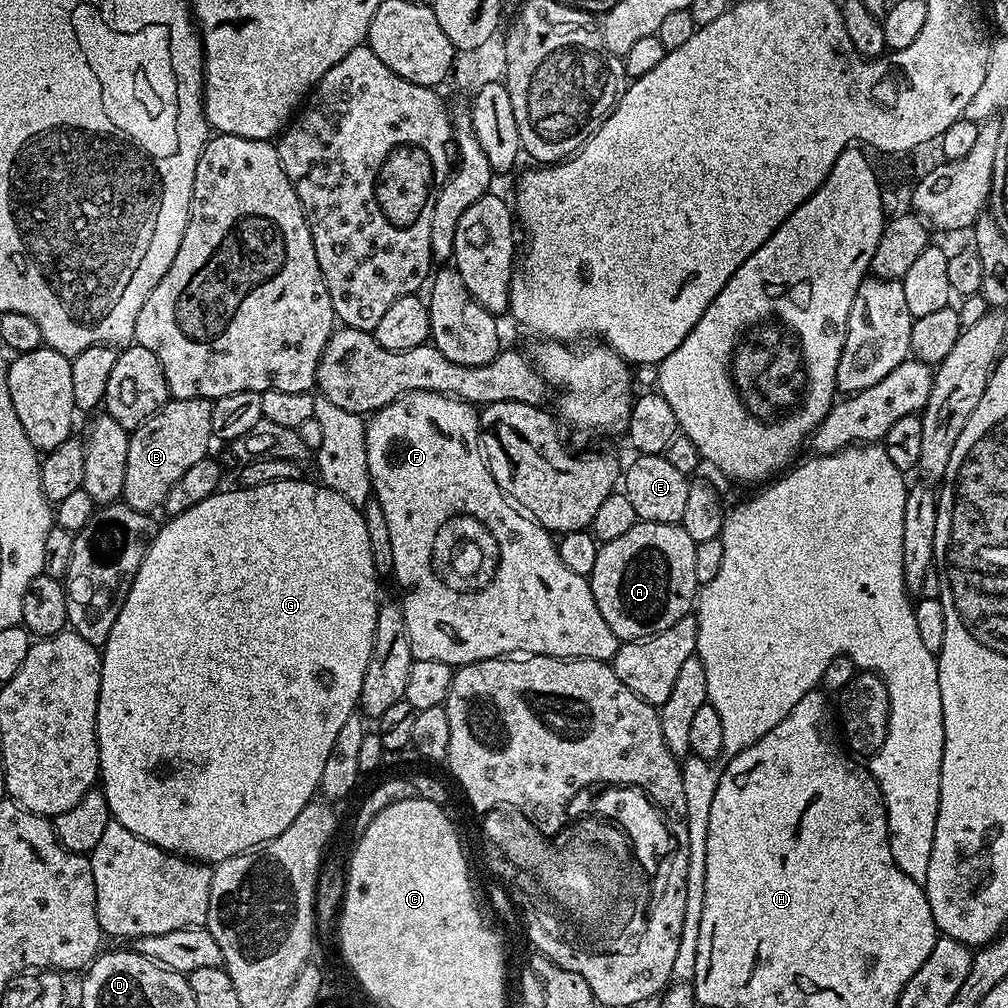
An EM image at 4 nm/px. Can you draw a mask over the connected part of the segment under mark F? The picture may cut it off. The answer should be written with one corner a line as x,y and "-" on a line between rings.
407,392
385,408
371,413
366,425
366,466
369,482
372,484
371,495
382,506
382,514
386,514
390,546
394,546
394,580
400,583
400,588
404,591
402,607
413,660
433,660
459,666
479,660
504,658
509,654
527,654
553,656
559,660
611,661
619,650
621,641
617,640
614,630
606,626
606,618
602,618
602,610
598,610
594,602
591,583
585,577
574,574
574,570
566,570
566,562
562,562
553,533
521,512
505,496
498,482
494,482
488,464
484,461
484,450
480,447
480,417
473,405
467,404
465,400
457,400
455,396
443,396
437,392

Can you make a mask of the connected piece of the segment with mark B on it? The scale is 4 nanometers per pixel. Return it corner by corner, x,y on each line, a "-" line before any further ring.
201,396
198,398
182,398
181,400
170,398
152,417
146,422
142,422
142,426
131,429
128,438
128,449
126,450
126,482
124,483
123,503
130,505
136,512
146,512
149,514
155,513
155,508
159,509
163,505
166,494
170,494
170,486
174,486
174,482
178,482
178,478
182,478
182,474
186,474
186,470
190,470
190,466
194,466
194,462
202,462
209,455
208,447
214,444
212,427
210,426
211,413
212,401
204,400

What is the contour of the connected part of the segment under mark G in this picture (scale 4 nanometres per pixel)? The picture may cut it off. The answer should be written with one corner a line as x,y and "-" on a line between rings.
299,478
299,479
295,479
295,480
284,480
284,481
275,481
275,482
273,482
273,483
272,483
272,484
268,484
268,485
262,485
262,486
254,486
254,487
253,487
253,488
243,488
243,487
241,487
241,486
233,486
233,487
234,487
234,488
232,488
232,489
230,489
230,490
229,490
229,492
224,492
224,491
225,491
225,490
217,490
217,492
216,492
216,493
214,493
214,495
213,495
213,496
211,496
211,497
210,497
210,498
202,498
202,502
198,502
198,506
190,506
190,510
186,510
186,511
185,511
185,512
183,512
183,513
182,513
182,514
178,514
178,515
177,515
177,516
173,516
173,517
171,517
171,518
168,518
168,519
165,519
165,521
166,521
166,522
165,522
165,524
163,524
163,523
161,523
161,524
160,524
160,525
159,525
159,527
157,527
157,529
156,529
156,537
154,537
154,539
153,539
153,540
151,540
151,542
150,542
150,543
149,543
149,546
148,546
148,549
147,549
147,550
146,550
146,558
142,558
142,566
138,566
138,574
137,574
137,575
136,575
136,577
135,577
135,578
134,578
134,582
133,582
133,583
132,583
132,585
131,585
131,586
130,586
130,590
129,590
129,591
128,591
128,593
127,593
127,594
126,594
126,598
125,598
125,599
124,599
124,605
123,605
123,606
122,606
122,610
118,610
118,618
114,618
114,630
110,630
110,638
109,638
109,639
108,639
108,640
107,640
107,642
105,642
105,643
104,643
104,645
103,645
103,646
102,646
102,655
101,655
101,657
100,657
100,693
99,693
99,694
98,694
98,714
97,714
97,715
96,715
96,737
97,737
97,738
98,738
98,750
99,750
99,751
100,751
100,774
99,774
99,777
98,777
98,780
99,780
99,783
100,783
100,784
101,784
101,785
102,785
102,784
103,784
103,783
104,783
104,785
102,785
102,791
103,791
103,793
104,793
104,797
105,797
105,798
106,798
106,802
107,802
107,803
108,803
108,810
109,810
109,813
110,813
110,816
111,816
111,819
113,819
113,820
117,820
117,822
119,822
119,824
121,824
121,825
122,825
122,826
126,826
126,830
130,830
130,834
138,834
138,838
142,838
142,839
143,839
143,840
145,840
145,841
146,841
146,842
150,842
150,843
151,843
151,844
153,844
153,845
154,845
154,846
158,846
158,847
159,847
159,848
161,848
161,850
163,850
163,851
164,851
164,852
170,852
170,853
173,853
173,854
175,854
175,855
177,855
177,856
182,856
182,857
185,857
185,858
187,858
187,859
189,859
189,860
191,860
191,861
193,861
193,862
203,862
203,863
205,863
205,864
207,864
207,865
209,865
209,866
215,866
215,865
218,865
218,864
220,864
220,863
221,863
221,862
223,862
223,861
224,861
224,860
225,860
225,859
226,859
226,858
234,858
234,854
242,854
242,853
243,853
243,852
248,852
248,851
249,851
249,850
250,850
250,849
252,849
252,848
258,848
258,847
260,847
260,845
261,845
261,844
263,844
263,843
264,843
264,841
265,841
265,840
269,840
269,839
270,839
270,838
278,838
278,834
282,834
282,830
286,830
286,826
290,826
290,822
294,822
294,818
298,818
298,814
302,814
302,810
303,810
303,809
304,809
304,808
305,808
305,806
307,806
307,805
308,805
308,804
311,804
311,803
313,803
313,800
314,800
314,797
315,797
315,796
316,796
316,795
317,795
317,792
318,792
318,789
319,789
319,787
320,787
320,779
321,779
321,778
322,778
322,766
326,766
326,757
327,757
327,756
328,756
328,755
329,755
329,754
330,754
330,750
331,750
331,749
332,749
332,748
333,748
333,747
334,747
334,738
338,738
338,730
342,730
342,725
343,725
343,724
345,724
345,722
346,722
346,718
350,718
350,717
351,717
351,716
352,716
352,715
353,715
353,714
354,714
354,713
355,713
355,712
356,712
356,711
357,711
357,708
358,708
358,705
359,705
359,702
360,702
360,691
361,691
361,690
362,690
362,678
366,678
366,662
370,662
370,650
371,650
371,649
372,649
372,647
373,647
373,646
374,646
374,626
375,626
375,625
376,625
376,610
377,610
377,607
378,607
378,599
377,599
377,600
376,600
376,584
378,584
378,577
377,577
377,575
376,575
376,571
375,571
375,570
374,570
374,558
373,558
373,557
372,557
372,555
371,555
371,554
370,554
370,534
369,534
369,533
368,533
368,531
367,531
367,530
366,530
366,522
365,522
365,521
364,521
364,513
363,513
363,511
361,511
361,509
359,509
359,508
356,508
356,507
355,507
355,506
354,506
354,505
352,505
352,504
351,504
351,502
350,502
350,501
347,501
347,500
346,500
346,498
344,498
344,497
343,497
343,496
342,496
342,494
338,494
338,493
335,493
335,492
334,492
334,490
332,490
332,489
328,489
328,488
327,488
327,487
326,487
326,486
325,486
325,485
324,485
324,483
321,483
321,482
314,482
314,484
311,484
311,482
310,482
310,481
308,481
308,480
306,480
306,478

